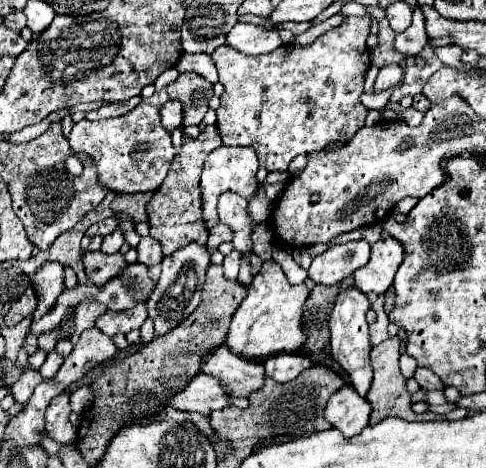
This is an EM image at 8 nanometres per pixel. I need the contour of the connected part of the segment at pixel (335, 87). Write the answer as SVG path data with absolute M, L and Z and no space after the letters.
M347 17L347 21L331 31L327 31L325 35L317 37L311 45L299 47L299 45L281 45L279 49L265 53L265 55L243 55L239 51L235 51L233 47L221 45L213 51L213 61L217 65L219 71L219 81L225 85L225 93L221 95L221 105L217 109L217 129L221 133L221 139L225 145L249 145L255 149L257 157L259 157L259 165L269 169L269 171L287 171L291 159L299 153L313 153L313 151L323 151L325 147L329 147L329 143L349 143L355 135L355 131L359 131L365 125L365 117L367 117L367 107L359 101L361 93L363 93L363 77L369 63L369 49L365 47L365 41L369 37L369 27L371 21L367 17Z

